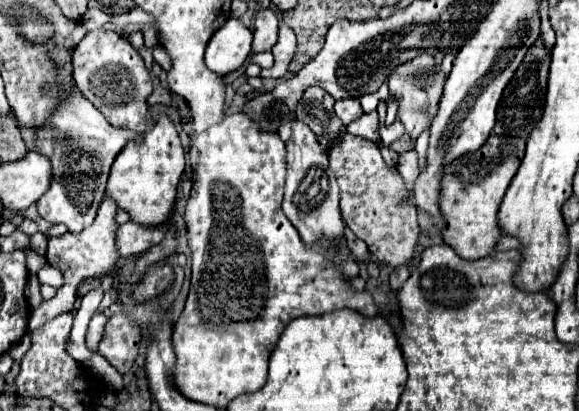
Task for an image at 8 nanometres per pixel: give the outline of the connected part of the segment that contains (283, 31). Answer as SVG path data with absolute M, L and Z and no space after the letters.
M285 23L279 25L279 39L273 47L273 55L275 55L275 65L271 69L261 71L261 77L283 77L287 73L287 67L291 63L293 53L297 51L297 37L293 33L291 27L287 27Z

